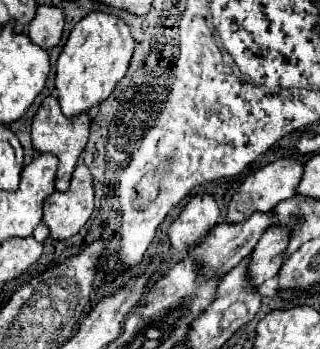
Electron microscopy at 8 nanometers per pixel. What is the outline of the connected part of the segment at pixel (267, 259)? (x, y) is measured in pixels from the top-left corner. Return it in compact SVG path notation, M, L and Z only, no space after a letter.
M273 226L263 234L263 238L259 240L259 244L251 254L251 264L249 264L249 272L255 286L279 274L279 268L283 266L285 260L289 238L291 232L287 232L287 228L283 226Z

